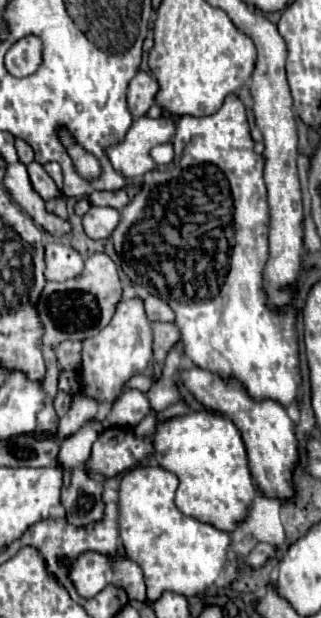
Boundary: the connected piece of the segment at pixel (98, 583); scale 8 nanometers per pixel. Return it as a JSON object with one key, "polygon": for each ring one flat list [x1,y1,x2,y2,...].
{"polygon":[[82,552,82,556,78,556,78,560,70,560,70,564,66,564,66,568,68,568,68,578,72,580,76,592,86,600,94,598,108,584,122,588,128,594,128,600,140,600,140,602,146,600,146,586,144,586,144,578,142,578,142,568,126,556,120,556,120,554,106,556,100,552]]}

